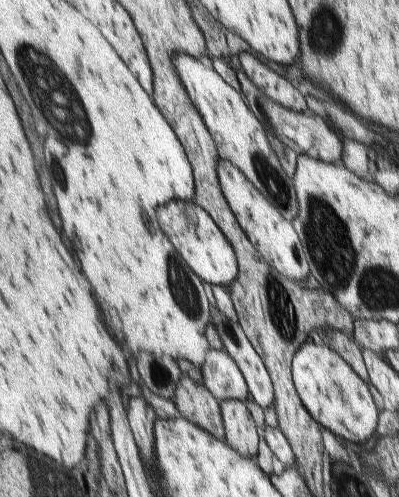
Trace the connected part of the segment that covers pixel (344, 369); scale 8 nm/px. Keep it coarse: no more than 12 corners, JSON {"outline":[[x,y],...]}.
{"outline":[[326,343],[291,370],[313,420],[350,447],[377,426],[369,386]]}

